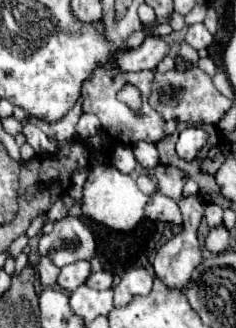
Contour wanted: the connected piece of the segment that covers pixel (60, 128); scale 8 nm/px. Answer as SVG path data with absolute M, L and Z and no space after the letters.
M83 97L75 103L75 107L61 121L51 123L51 125L45 123L45 121L39 121L39 119L29 119L29 121L39 125L47 133L47 137L51 137L51 139L55 139L59 143L65 143L65 141L71 141L75 137L75 125L77 125L77 121L81 117L81 105L83 105Z

